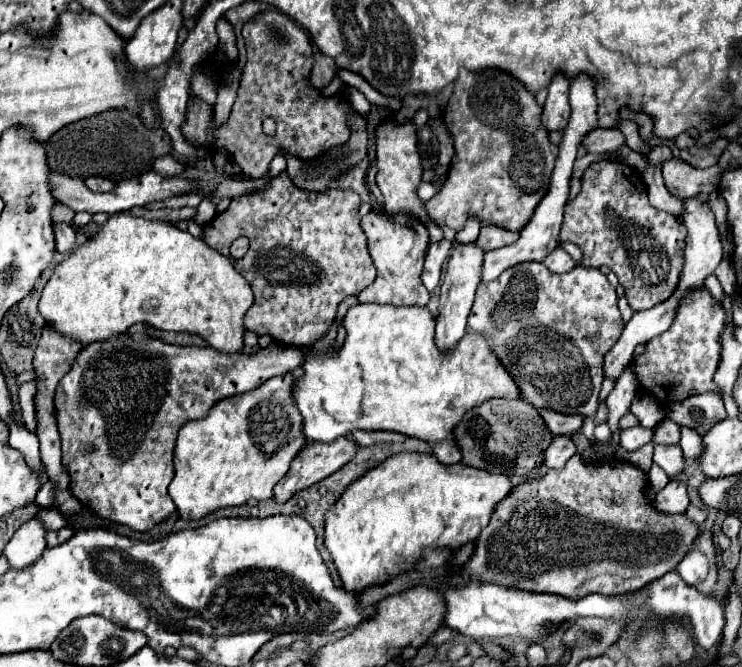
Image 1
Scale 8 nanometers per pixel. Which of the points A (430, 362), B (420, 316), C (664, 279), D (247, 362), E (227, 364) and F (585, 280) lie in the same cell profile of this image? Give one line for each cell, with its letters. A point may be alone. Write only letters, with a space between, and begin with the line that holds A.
A B
C
D E
F

